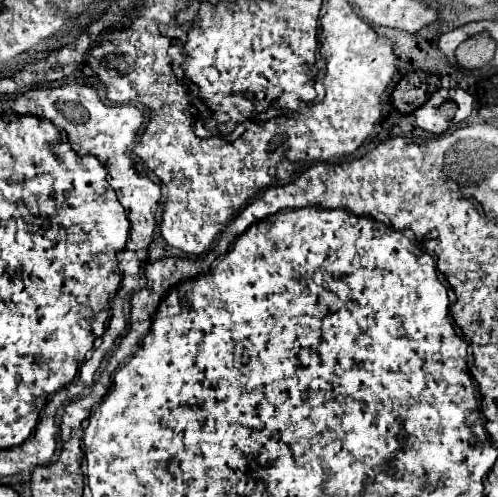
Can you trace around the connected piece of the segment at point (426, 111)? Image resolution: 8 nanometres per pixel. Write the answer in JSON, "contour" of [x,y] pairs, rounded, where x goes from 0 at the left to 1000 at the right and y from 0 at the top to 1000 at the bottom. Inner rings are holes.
{"contour":[[[880,181],[847,217],[835,221],[835,245],[843,258],[867,266],[867,270],[892,270],[904,254],[904,245],[884,229],[888,205],[900,197],[896,181]]]}

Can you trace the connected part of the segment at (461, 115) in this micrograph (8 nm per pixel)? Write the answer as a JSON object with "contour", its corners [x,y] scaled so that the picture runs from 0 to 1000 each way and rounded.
{"contour":[[[916,179],[910,195],[912,205],[918,211],[918,223],[912,239],[916,247],[940,237],[950,223],[952,199],[948,193],[930,179]]]}

